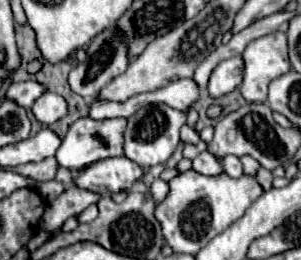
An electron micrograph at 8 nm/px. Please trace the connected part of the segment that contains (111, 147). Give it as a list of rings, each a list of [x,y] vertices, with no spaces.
[[[79,118],[75,124],[71,124],[67,136],[63,138],[61,148],[57,150],[57,162],[59,166],[65,166],[73,172],[87,168],[89,164],[111,158],[111,156],[123,156],[123,132],[127,128],[127,118],[107,118],[107,120],[93,120],[93,118]]]

